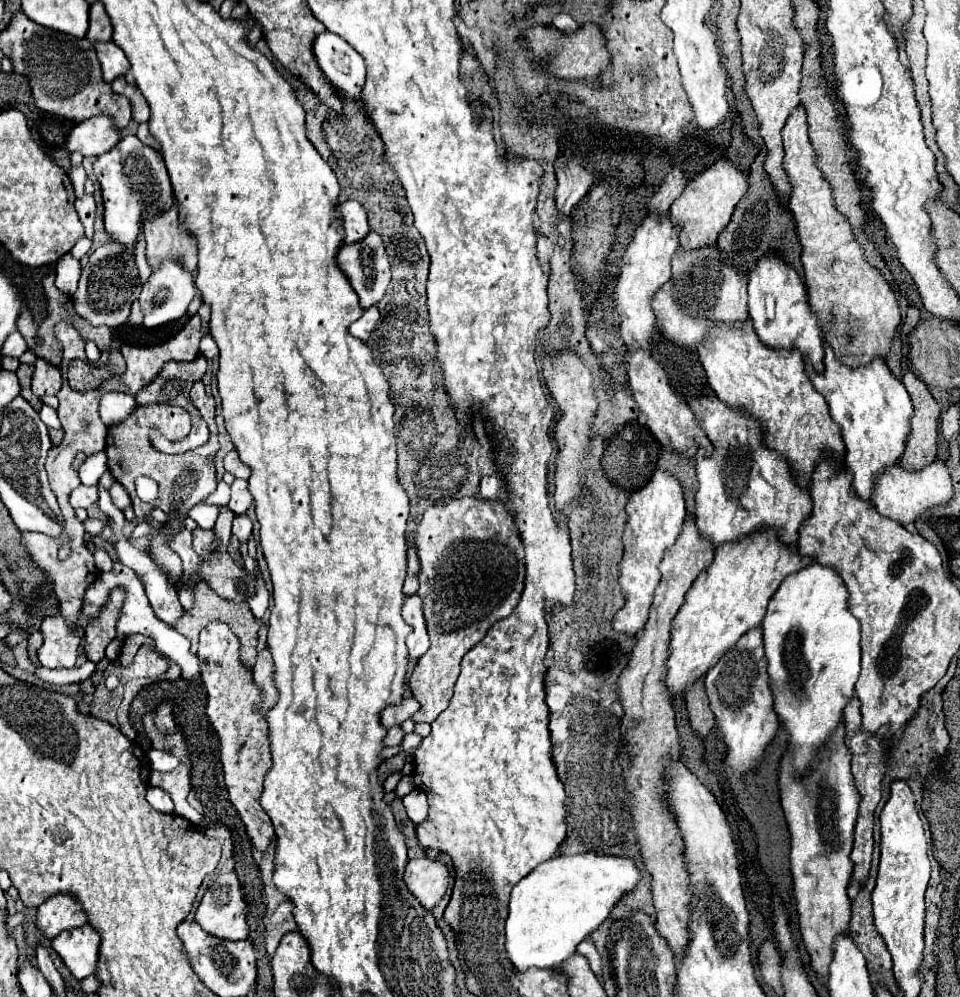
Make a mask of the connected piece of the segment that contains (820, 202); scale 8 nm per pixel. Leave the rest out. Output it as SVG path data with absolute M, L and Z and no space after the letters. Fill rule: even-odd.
M798 107L790 115L782 131L782 139L786 151L784 171L792 185L792 197L788 207L796 219L798 239L804 247L802 265L806 271L812 313L818 317L822 315L822 311L844 311L846 315L858 313L858 319L862 319L862 333L860 329L854 329L852 323L846 323L844 327L836 329L836 337L842 339L836 349L836 355L846 367L862 367L876 357L886 359L900 325L900 309L886 279L866 263L864 253L850 229L850 223L834 207L832 189L814 163L816 153L808 139L808 125L802 107ZM856 355L862 355L862 365L858 365Z

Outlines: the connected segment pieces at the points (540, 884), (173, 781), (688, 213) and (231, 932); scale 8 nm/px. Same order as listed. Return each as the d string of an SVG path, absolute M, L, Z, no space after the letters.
M570 855L540 863L528 873L510 895L510 913L506 919L506 955L518 973L532 967L554 969L568 959L576 945L586 939L640 879L630 859L608 855Z
M180 763L170 773L152 771L150 773L150 785L160 787L160 789L170 793L170 799L174 801L174 815L180 815L180 817L188 819L194 825L198 825L202 821L202 815L196 809L192 809L186 801L192 787L190 787L190 771L184 763Z
M718 161L712 167L708 167L704 173L696 175L686 185L684 193L674 201L674 207L670 207L670 219L674 225L680 227L678 249L698 251L698 249L714 247L722 229L730 223L734 205L744 197L746 189L748 189L748 177L734 165L728 165L726 161Z
M234 871L216 877L214 885L204 893L196 909L196 923L218 939L242 941L248 937L246 903Z

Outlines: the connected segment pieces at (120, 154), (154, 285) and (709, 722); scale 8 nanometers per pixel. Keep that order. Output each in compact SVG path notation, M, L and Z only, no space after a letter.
M136 135L122 137L112 151L100 155L94 161L94 175L102 187L106 233L110 241L124 243L126 247L136 247L144 229L144 215L162 215L174 203L174 191L162 155L144 145Z
M164 261L162 267L158 271L154 271L150 275L150 279L146 281L146 285L142 287L142 293L140 293L140 307L142 307L142 313L144 313L144 321L142 321L142 327L144 329L154 329L154 327L162 327L162 325L168 325L172 321L178 321L180 317L186 315L186 309L190 305L190 301L194 299L194 279L188 271L184 271L178 263L174 261Z
M698 679L698 683L694 683L690 687L688 697L686 697L686 707L688 707L692 729L698 733L700 739L704 739L714 727L714 715L708 707L708 699L706 699L706 691L704 691L704 679Z

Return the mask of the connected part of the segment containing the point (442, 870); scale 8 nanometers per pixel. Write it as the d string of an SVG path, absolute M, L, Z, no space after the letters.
M428 857L408 861L404 873L404 883L408 891L420 901L426 911L430 911L444 897L448 879L450 871L440 861Z

